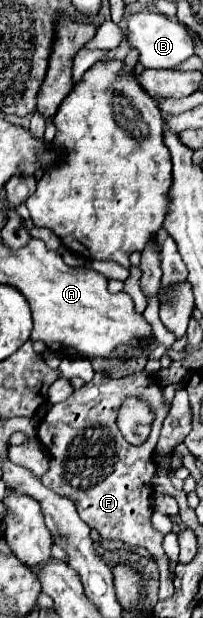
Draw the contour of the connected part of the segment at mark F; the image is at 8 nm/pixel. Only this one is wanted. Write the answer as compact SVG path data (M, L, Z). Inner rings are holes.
M97 372L91 382L87 382L83 388L77 388L65 402L55 404L41 420L37 432L49 454L49 470L43 474L45 486L49 486L55 494L69 498L75 504L79 518L89 528L97 530L101 538L117 538L125 544L147 548L157 558L161 570L161 600L173 596L175 590L169 576L169 560L161 546L163 534L151 524L151 478L157 470L157 466L153 464L153 452L161 432L161 428L157 428L157 422L163 422L167 418L169 408L171 404L165 402L163 390L147 372L137 372L119 380L107 378L105 374ZM129 396L147 400L157 414L153 432L143 446L125 442L115 422L123 400Z

